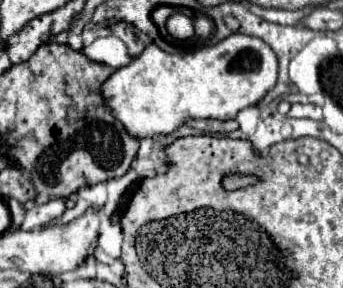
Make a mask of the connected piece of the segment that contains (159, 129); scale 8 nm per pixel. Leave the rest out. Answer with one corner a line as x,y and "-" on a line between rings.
234,33
216,45
186,53
166,53
148,45
126,67
116,69
102,85
104,103
136,139
170,135
188,119
234,119
242,109
256,105
276,85
278,61
258,37

